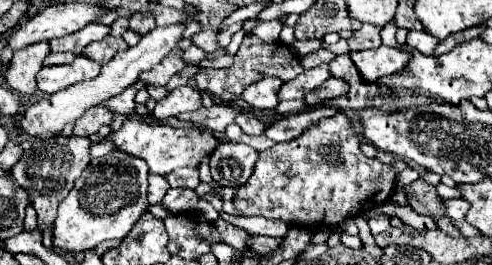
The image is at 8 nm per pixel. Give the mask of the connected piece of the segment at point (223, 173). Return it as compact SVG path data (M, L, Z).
M221 143L211 153L211 175L227 187L241 187L251 177L259 153L243 143Z

